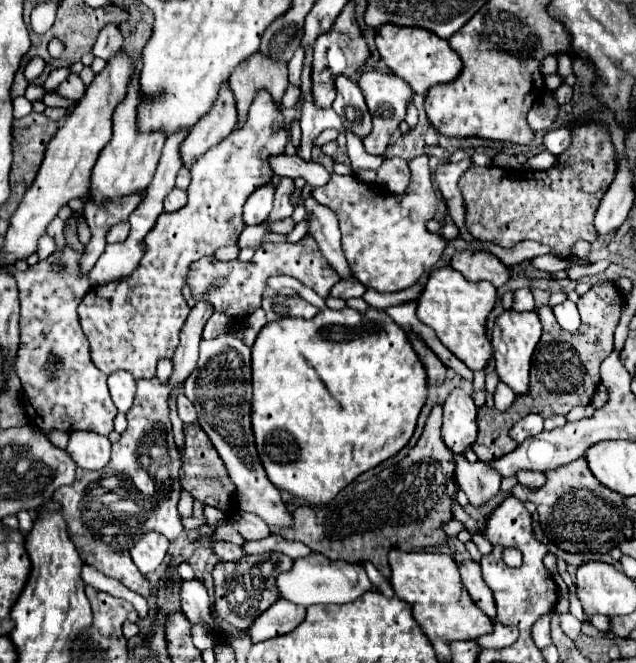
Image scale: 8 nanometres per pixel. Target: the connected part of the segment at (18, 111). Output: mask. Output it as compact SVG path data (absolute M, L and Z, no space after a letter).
M17 96L13 98L13 106L15 106L15 118L23 118L31 112L31 102L25 98L25 96Z

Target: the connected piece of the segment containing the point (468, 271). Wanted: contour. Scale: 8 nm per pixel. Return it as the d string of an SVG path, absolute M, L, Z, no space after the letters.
M471 250L455 252L451 256L449 266L453 270L461 272L471 282L487 280L499 288L509 280L509 268L505 268L499 258L491 256L489 252L481 252L481 250L477 250L477 252L471 252Z

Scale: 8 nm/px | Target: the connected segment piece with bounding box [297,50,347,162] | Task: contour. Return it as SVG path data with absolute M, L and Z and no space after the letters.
M307 50L305 52L305 68L303 68L303 84L301 90L305 94L305 104L303 104L303 114L299 118L301 122L301 144L297 146L297 156L303 158L305 162L313 162L311 158L311 150L313 150L313 142L319 136L319 132L323 132L325 128L335 128L343 134L343 130L347 130L343 126L343 120L333 112L333 108L327 110L319 110L315 108L315 104L311 104L311 58L313 52Z

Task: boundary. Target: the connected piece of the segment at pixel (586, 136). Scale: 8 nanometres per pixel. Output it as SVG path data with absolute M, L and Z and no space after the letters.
M567 124L571 130L571 144L569 148L557 158L557 164L545 172L523 172L523 170L507 170L497 166L471 166L459 178L458 186L465 200L465 224L469 232L477 240L495 242L503 248L513 248L521 240L535 240L541 242L561 258L571 256L571 248L577 240L595 242L597 234L593 228L595 210L607 192L611 180L615 178L615 150L609 144L609 136L597 124Z

